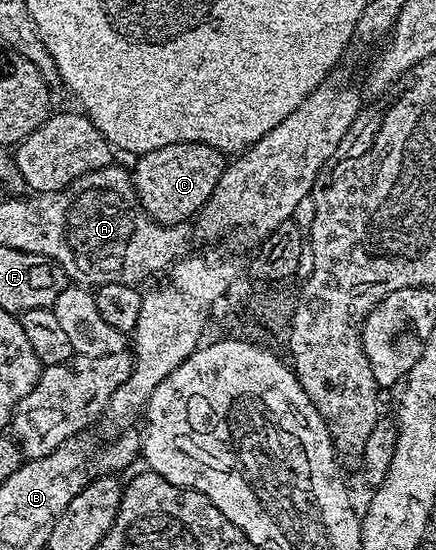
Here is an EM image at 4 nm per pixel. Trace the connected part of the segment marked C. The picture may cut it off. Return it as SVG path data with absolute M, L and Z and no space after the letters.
M174 143L138 156L134 163L131 180L145 213L163 227L174 227L194 220L209 201L223 172L225 155L204 143Z

